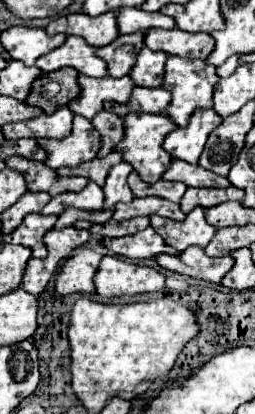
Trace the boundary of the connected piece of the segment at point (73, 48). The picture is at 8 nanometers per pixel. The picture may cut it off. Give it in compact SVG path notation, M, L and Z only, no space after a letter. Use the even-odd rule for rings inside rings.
M74 35L66 37L66 41L58 49L40 57L36 61L36 67L42 69L44 73L52 73L62 67L76 67L78 73L96 79L108 75L106 63L94 55L94 49L82 37L74 37Z

